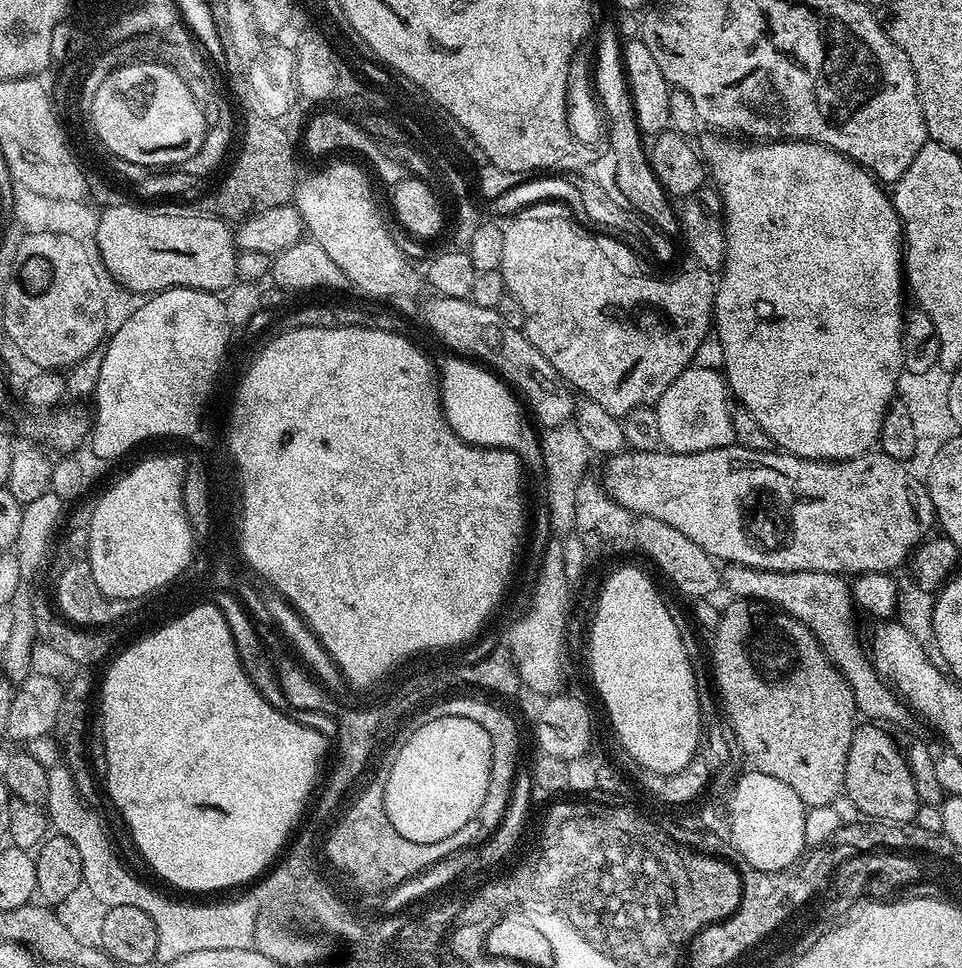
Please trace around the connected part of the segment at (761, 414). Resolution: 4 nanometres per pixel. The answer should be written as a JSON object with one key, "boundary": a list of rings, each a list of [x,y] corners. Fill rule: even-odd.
{"boundary":[[[712,134],[704,148],[702,147],[702,159],[710,173],[711,183],[720,193],[720,201],[724,207],[724,236],[728,239],[728,252],[724,256],[724,266],[716,286],[714,335],[722,342],[722,371],[728,381],[729,393],[739,407],[750,410],[750,414],[758,418],[762,430],[770,434],[773,445],[792,456],[801,456],[807,460],[849,460],[875,449],[884,416],[894,403],[892,395],[896,392],[896,383],[904,372],[902,334],[906,315],[906,281],[903,271],[897,270],[904,259],[904,229],[900,215],[892,204],[891,195],[881,187],[872,173],[854,163],[850,157],[835,152],[824,144],[810,144],[807,140],[741,142],[736,138]],[[834,372],[846,372],[850,376],[848,384],[856,384],[856,406],[852,424],[848,424],[848,414],[844,414],[844,400],[840,386],[836,386],[834,382]]]}

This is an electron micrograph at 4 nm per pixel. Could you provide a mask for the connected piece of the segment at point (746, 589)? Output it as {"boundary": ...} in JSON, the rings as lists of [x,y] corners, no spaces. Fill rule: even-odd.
{"boundary":[[[729,564],[723,569],[722,584],[725,589],[729,588],[733,592],[733,597],[759,600],[761,604],[778,608],[781,612],[798,618],[798,622],[811,630],[829,662],[836,666],[851,686],[856,699],[856,710],[861,717],[872,722],[883,722],[885,725],[908,724],[914,720],[908,705],[877,674],[865,645],[863,648],[856,637],[858,609],[852,603],[852,585],[843,575],[834,572],[758,570],[741,564]]]}

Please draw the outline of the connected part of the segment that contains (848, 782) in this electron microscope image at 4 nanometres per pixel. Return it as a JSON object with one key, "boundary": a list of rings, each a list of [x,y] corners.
{"boundary":[[[864,722],[856,729],[846,758],[843,795],[858,806],[864,818],[907,824],[915,821],[921,803],[914,790],[912,765],[904,756],[901,745],[892,741],[892,736],[883,727]]]}

